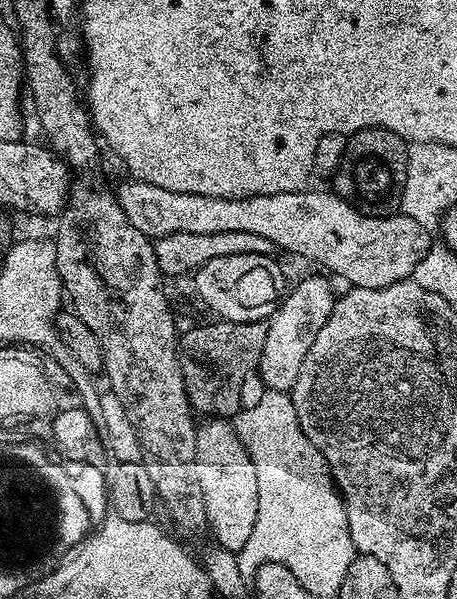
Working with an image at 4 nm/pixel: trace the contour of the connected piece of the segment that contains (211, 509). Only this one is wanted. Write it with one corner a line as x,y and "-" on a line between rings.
211,418
200,423
197,428
197,474
201,482
201,490
205,498
205,514
207,528
214,543
225,551
238,554
249,542
249,534
253,534
253,522
257,522
257,470
253,470
253,458
245,450
241,438
235,432
234,423
223,418

